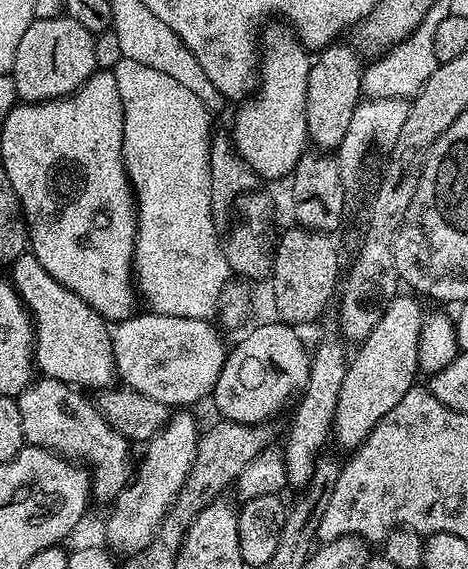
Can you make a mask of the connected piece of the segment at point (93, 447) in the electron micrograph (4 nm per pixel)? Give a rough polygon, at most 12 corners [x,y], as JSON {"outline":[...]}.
{"outline":[[41,376],[16,398],[27,444],[128,488],[130,442],[79,388]]}

